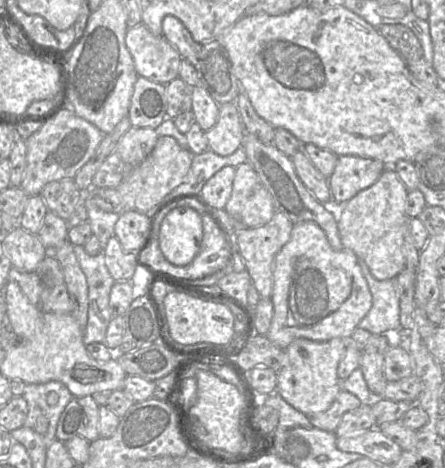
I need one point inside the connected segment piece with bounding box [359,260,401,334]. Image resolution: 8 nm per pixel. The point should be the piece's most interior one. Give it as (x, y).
(384, 316)

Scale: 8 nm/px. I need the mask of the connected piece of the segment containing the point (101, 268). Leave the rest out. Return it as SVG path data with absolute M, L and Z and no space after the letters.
M73 246L76 257L84 272L88 284L89 303L101 310L105 320L111 320L109 296L116 281L109 273L105 264L103 252L98 255L88 255L83 246Z

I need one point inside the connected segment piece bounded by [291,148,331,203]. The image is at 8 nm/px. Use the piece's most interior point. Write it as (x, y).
(317, 183)

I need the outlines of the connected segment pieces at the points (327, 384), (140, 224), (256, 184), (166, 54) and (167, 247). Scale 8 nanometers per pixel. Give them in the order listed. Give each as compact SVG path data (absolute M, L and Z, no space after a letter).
M299 338L285 349L285 358L277 374L276 392L292 407L306 416L325 411L342 390L337 374L340 360L345 354L348 338L314 341Z
M125 210L119 214L114 227L114 236L127 251L141 251L150 232L151 219L149 213L136 210Z
M251 164L236 167L233 190L225 211L246 227L260 227L276 214L272 198Z
M139 25L127 30L125 42L138 77L164 85L178 78L183 59L162 35L155 35L146 26Z
M177 208L164 216L158 231L159 247L163 256L176 266L191 263L200 251L204 225L199 210Z

